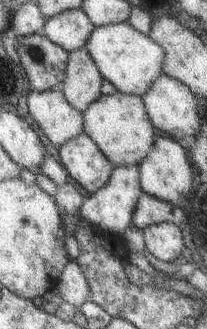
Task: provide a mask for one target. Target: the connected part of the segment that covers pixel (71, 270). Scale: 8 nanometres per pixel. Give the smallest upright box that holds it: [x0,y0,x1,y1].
[56,259,90,309]

